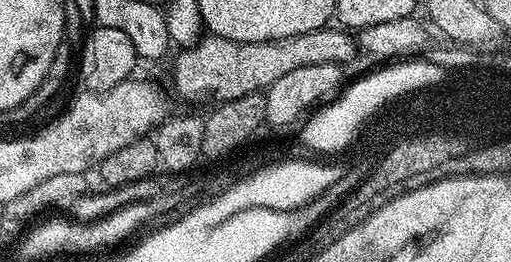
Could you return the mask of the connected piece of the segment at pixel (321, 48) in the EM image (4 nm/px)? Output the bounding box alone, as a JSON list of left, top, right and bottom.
[175,27,357,103]

